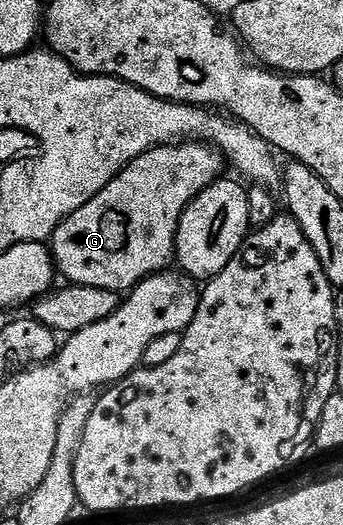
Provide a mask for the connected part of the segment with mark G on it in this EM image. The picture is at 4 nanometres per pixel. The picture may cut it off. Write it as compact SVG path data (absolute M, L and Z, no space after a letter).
M173 142L161 144L144 152L134 162L127 164L119 174L86 206L74 210L54 230L50 251L54 268L70 284L94 286L98 290L127 293L155 272L165 271L173 263L176 231L188 203L225 175L226 161L219 148L203 142Z

